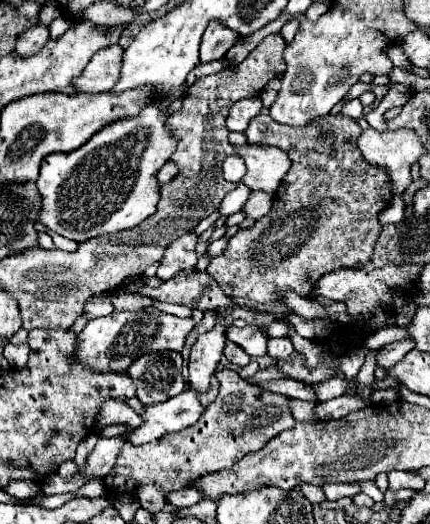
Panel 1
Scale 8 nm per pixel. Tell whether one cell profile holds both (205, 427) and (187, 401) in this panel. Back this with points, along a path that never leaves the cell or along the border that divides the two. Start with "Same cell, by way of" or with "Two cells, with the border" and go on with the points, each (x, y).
Two cells, with the border (129, 441), (133, 446), (143, 446), (163, 438), (166, 434), (181, 432), (198, 422), (205, 412), (205, 407)

